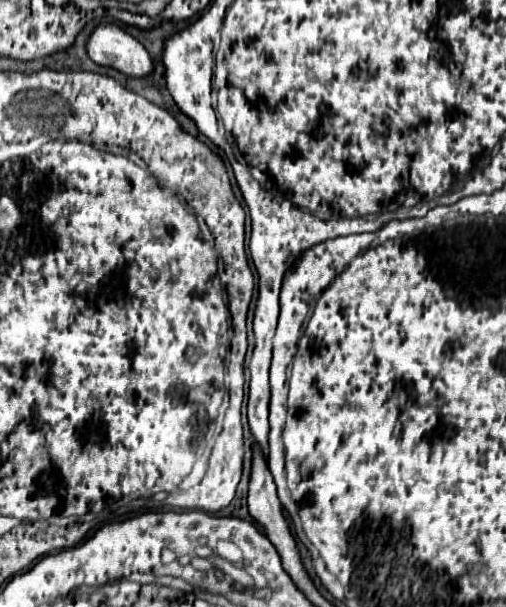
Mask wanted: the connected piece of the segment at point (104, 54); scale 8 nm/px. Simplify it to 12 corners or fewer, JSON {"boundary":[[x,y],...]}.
{"boundary":[[116,23],[86,39],[94,63],[130,77],[152,71],[146,49]]}

